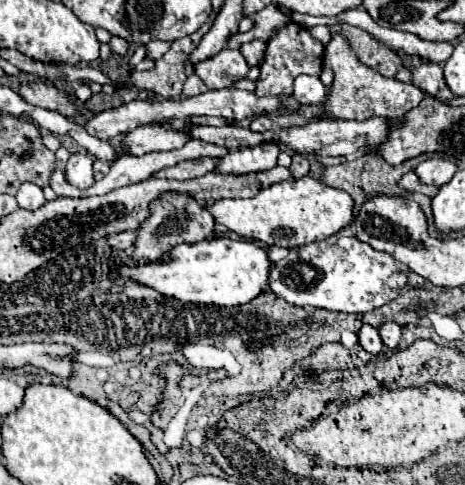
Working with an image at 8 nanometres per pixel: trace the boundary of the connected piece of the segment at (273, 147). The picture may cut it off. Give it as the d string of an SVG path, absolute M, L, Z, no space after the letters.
M267 141L255 147L245 147L239 151L229 151L215 171L223 173L247 173L247 171L267 171L277 165L279 149L277 141Z

